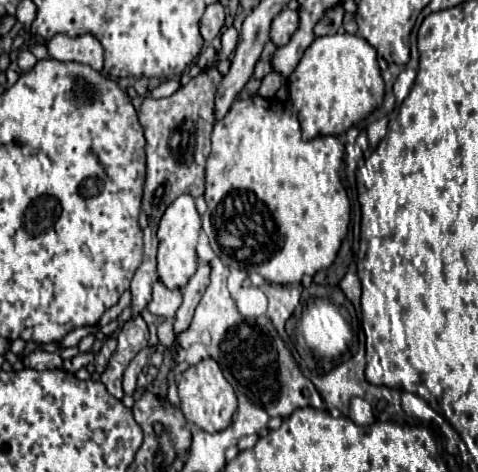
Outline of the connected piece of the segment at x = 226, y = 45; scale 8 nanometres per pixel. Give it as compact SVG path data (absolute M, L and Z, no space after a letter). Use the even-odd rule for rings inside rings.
M227 27L221 35L221 53L219 53L219 61L227 59L233 51L235 51L235 45L237 45L237 31L235 27Z

